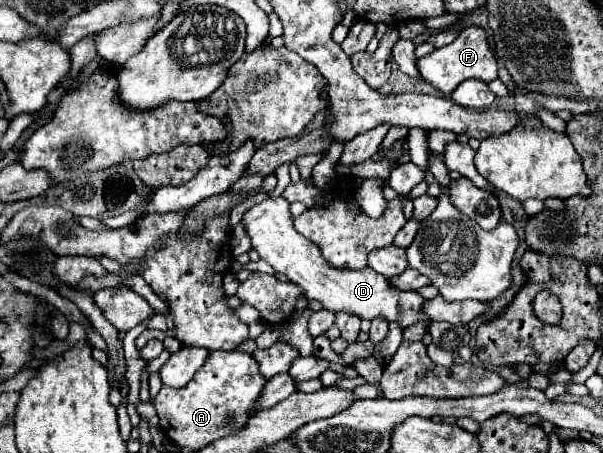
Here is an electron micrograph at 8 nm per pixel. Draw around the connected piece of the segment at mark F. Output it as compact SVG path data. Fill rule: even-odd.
M476 24L466 26L452 44L436 48L432 54L420 58L418 70L420 70L420 78L424 78L426 82L436 86L444 96L450 96L452 90L468 78L476 78L482 82L492 82L498 78L498 62L488 44L488 36L486 36L484 28L480 28Z

